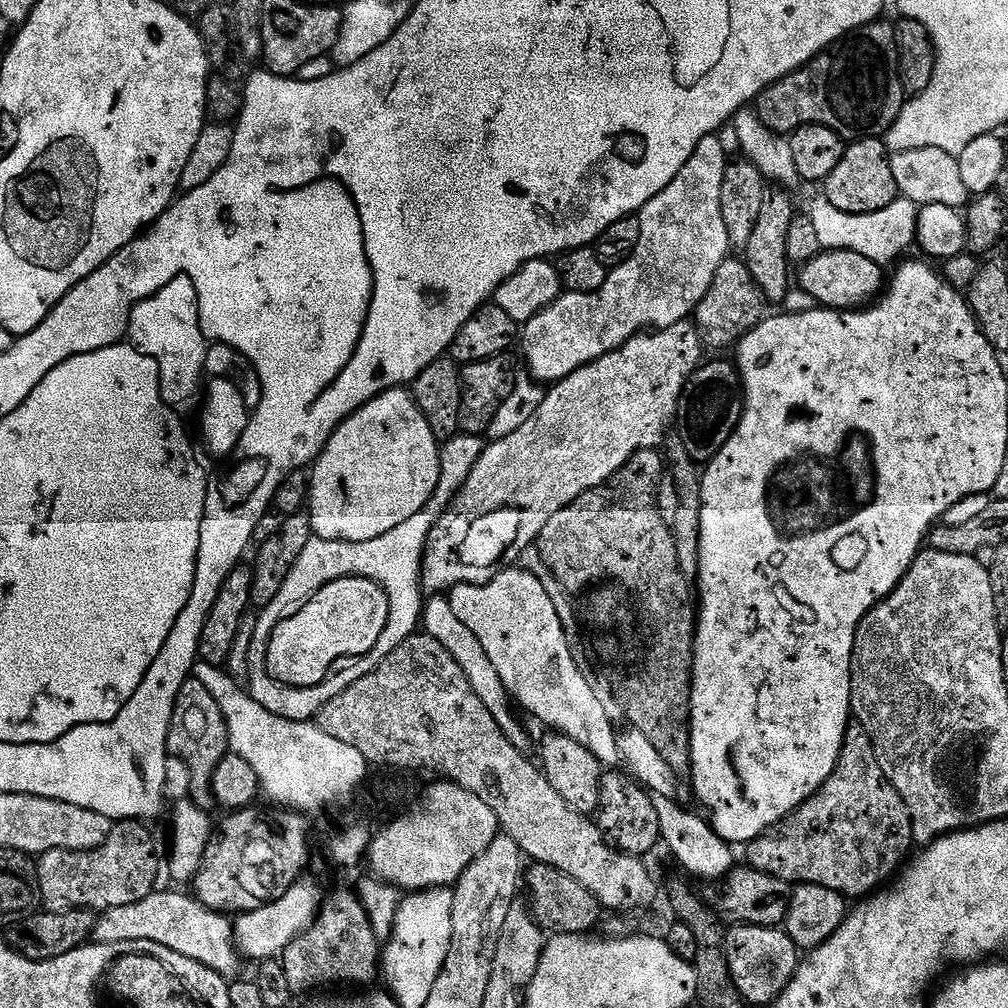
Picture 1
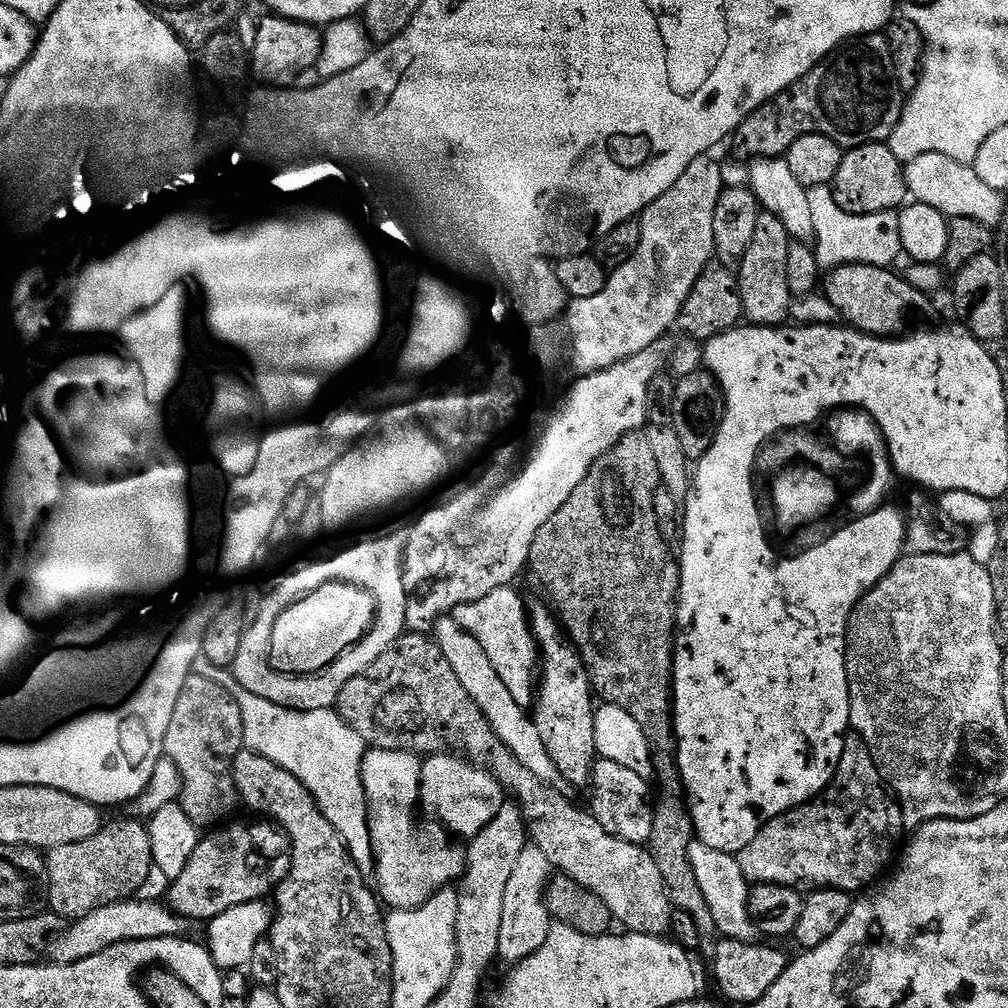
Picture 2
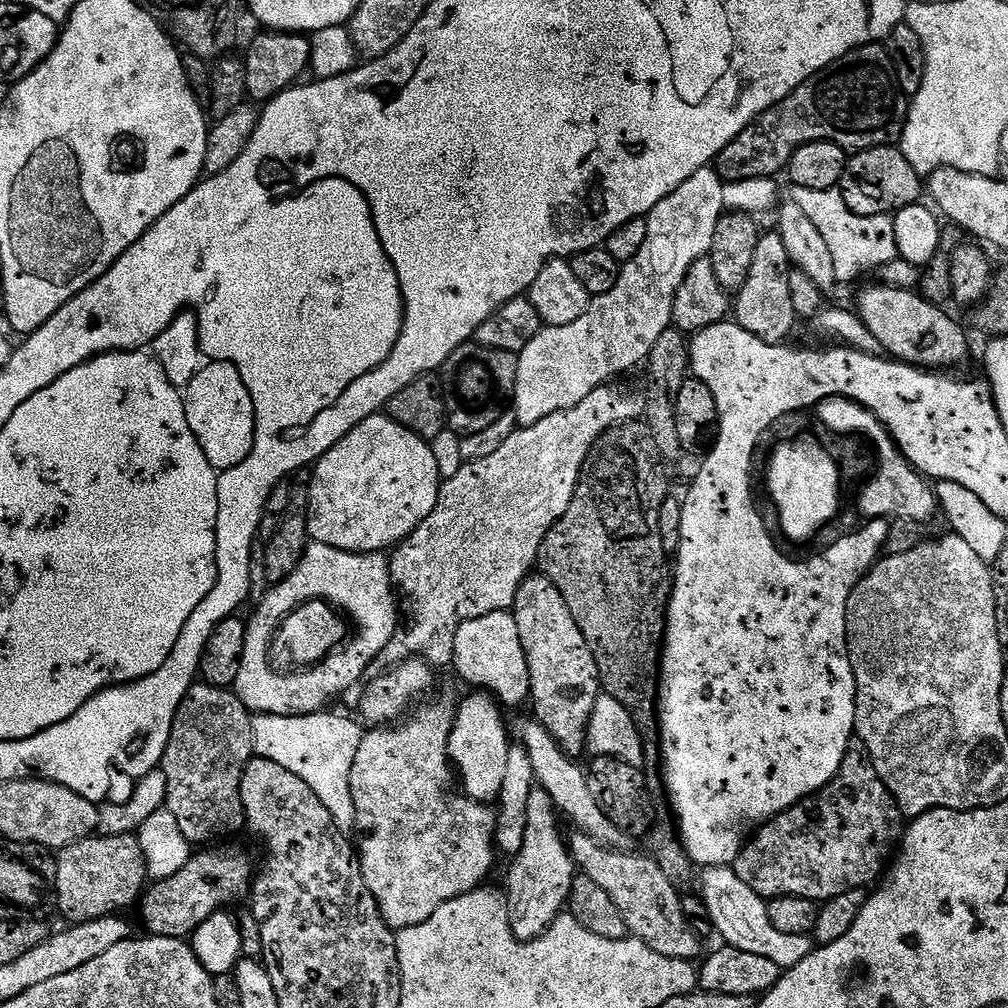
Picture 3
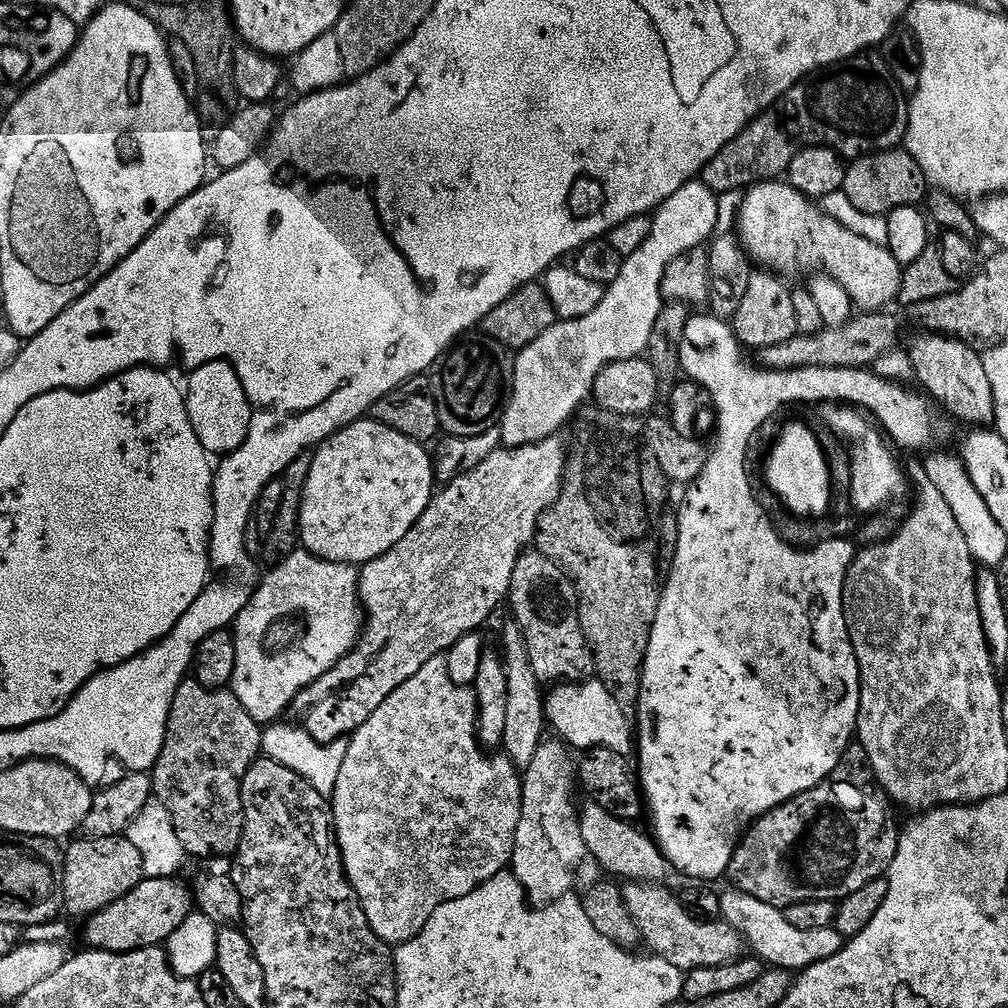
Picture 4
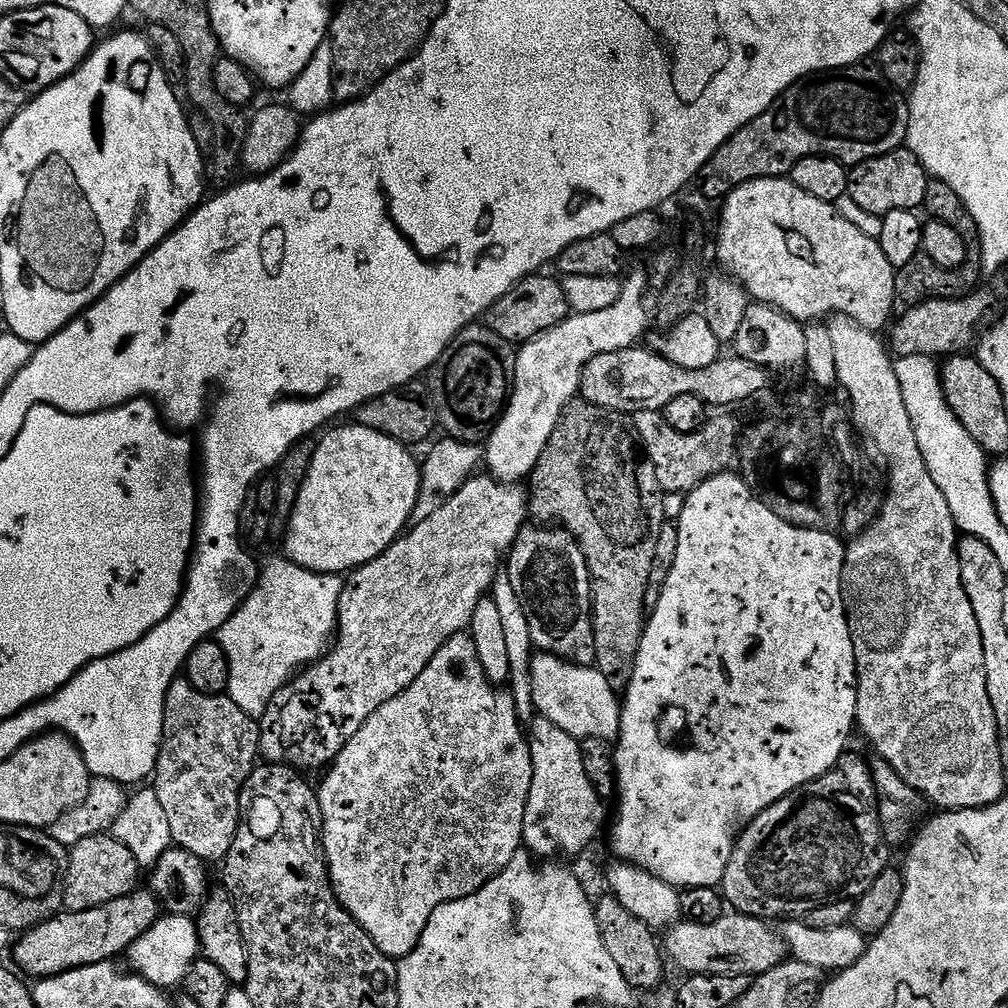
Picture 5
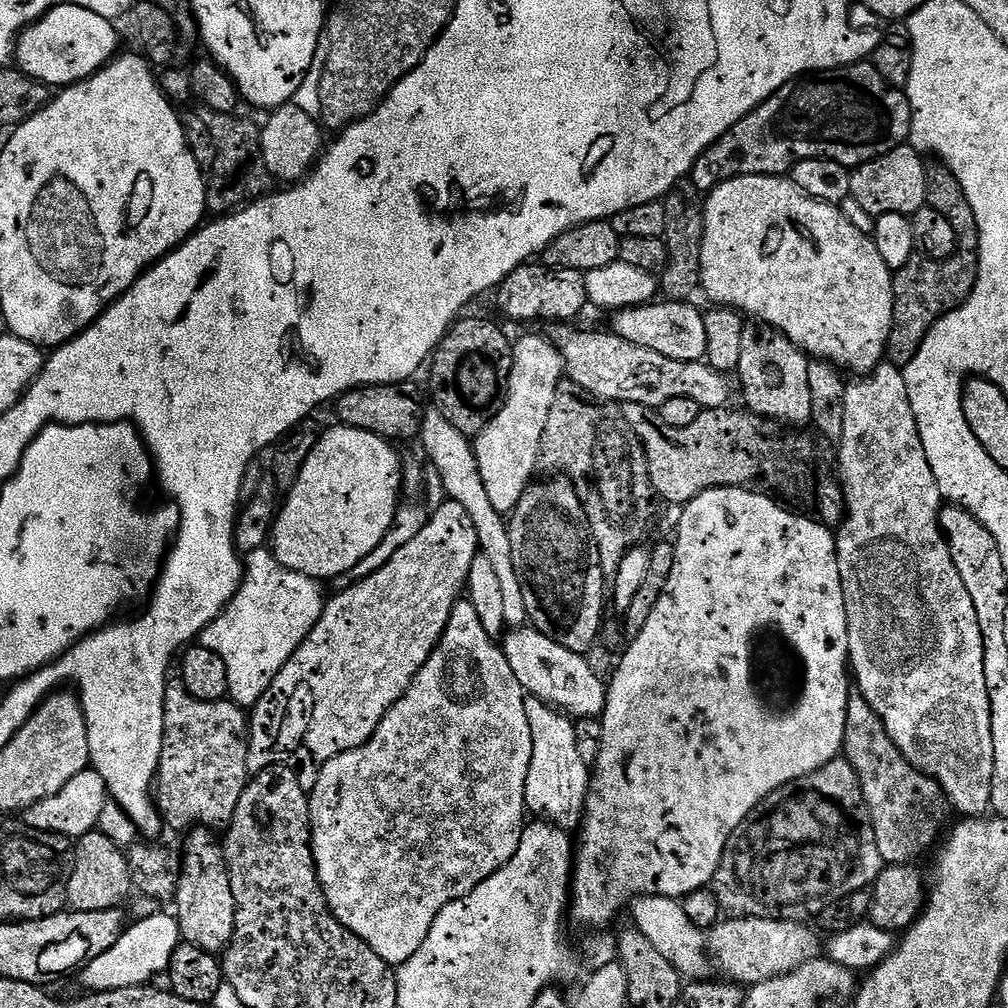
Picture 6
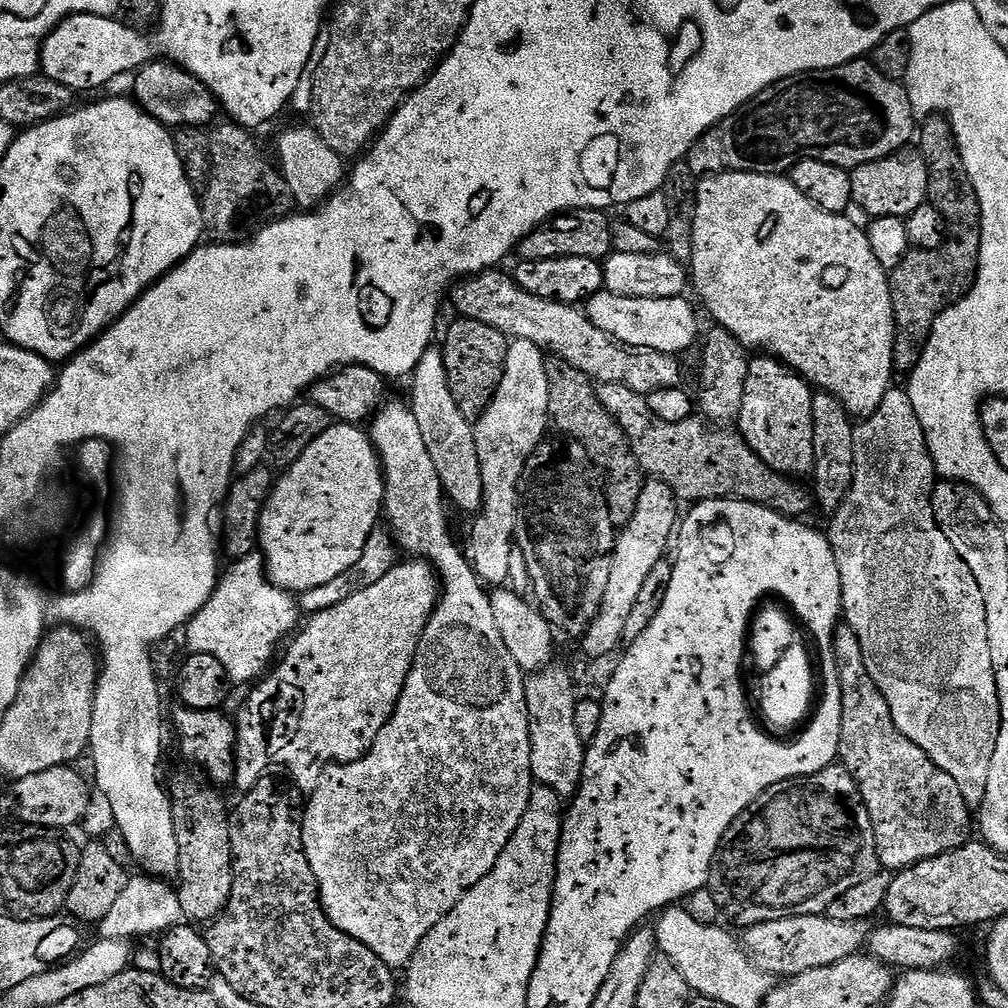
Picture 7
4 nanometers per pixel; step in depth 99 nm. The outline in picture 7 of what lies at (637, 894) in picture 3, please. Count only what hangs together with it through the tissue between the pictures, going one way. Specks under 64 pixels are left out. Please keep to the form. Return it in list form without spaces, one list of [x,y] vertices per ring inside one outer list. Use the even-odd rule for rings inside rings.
[[[827,914],[795,916],[756,924],[743,933],[742,944],[756,967],[773,978],[787,978],[806,974],[806,970],[814,970],[818,966],[842,962],[842,958],[847,956],[857,955],[867,941],[869,931],[869,925],[862,920],[834,922]]]

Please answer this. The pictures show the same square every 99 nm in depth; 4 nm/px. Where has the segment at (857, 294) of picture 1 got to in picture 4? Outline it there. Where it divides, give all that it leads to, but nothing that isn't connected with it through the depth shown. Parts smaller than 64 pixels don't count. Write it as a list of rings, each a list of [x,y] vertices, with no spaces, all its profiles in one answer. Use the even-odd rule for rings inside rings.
[[[920,334],[913,342],[912,348],[907,349],[907,353],[912,363],[915,383],[920,383],[919,387],[937,405],[940,403],[950,415],[962,423],[972,424],[968,426],[973,429],[984,430],[995,425],[994,386],[990,386],[990,378],[986,375],[986,366],[981,353],[975,352],[960,340],[935,334]]]

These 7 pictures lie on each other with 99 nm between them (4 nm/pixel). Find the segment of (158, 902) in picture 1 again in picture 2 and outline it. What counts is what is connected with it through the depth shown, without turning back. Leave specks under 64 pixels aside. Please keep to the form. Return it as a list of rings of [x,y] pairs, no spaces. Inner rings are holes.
[[[133,898],[123,900],[110,906],[102,906],[102,910],[94,910],[94,914],[86,914],[86,918],[73,920],[64,929],[64,937],[54,949],[54,960],[58,964],[70,964],[91,958],[104,950],[122,942],[136,942],[139,939],[166,939],[183,937],[186,928],[185,920],[177,916],[171,908],[163,903],[151,904],[148,900]]]

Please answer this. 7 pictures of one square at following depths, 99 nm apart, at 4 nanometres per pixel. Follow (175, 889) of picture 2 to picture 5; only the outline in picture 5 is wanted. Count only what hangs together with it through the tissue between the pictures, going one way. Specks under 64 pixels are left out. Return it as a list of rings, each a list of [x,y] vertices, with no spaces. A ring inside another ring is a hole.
[[[137,890],[122,898],[114,898],[114,902],[106,902],[106,906],[94,906],[94,910],[61,911],[51,920],[28,929],[15,941],[15,967],[25,977],[43,978],[60,975],[71,968],[115,961],[118,958],[116,956],[123,957],[161,915],[162,904],[155,893],[149,890]]]

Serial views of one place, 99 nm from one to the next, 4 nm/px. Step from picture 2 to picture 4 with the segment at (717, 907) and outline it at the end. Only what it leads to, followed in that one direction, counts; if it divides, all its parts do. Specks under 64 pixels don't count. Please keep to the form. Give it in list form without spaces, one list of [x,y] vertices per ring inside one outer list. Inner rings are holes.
[[[727,891],[719,893],[723,923],[730,925],[745,945],[751,951],[752,948],[756,951],[753,953],[763,960],[765,965],[785,970],[793,970],[792,968],[803,970],[818,962],[826,962],[826,958],[834,958],[834,954],[838,954],[838,950],[846,943],[845,937],[839,936],[835,927],[822,930],[797,930],[795,926],[790,926],[790,922],[786,922],[781,909],[766,902],[758,902],[758,898],[750,898],[744,892]]]

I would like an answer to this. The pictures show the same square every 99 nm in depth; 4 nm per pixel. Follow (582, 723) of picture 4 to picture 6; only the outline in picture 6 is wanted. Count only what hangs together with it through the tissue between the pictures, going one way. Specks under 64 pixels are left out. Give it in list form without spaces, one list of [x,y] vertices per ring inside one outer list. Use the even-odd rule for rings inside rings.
[[[531,626],[505,631],[502,647],[514,678],[518,678],[528,696],[537,696],[569,718],[603,717],[608,690],[605,681],[600,681],[599,674],[588,665],[587,655],[566,650],[566,646],[554,642],[554,638],[546,638],[546,634]]]

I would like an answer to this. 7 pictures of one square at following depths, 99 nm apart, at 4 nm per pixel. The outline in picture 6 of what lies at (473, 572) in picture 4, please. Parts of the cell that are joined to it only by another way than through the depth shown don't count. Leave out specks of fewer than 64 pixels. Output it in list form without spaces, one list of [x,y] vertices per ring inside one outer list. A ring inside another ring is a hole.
[[[445,499],[444,503],[429,515],[427,526],[413,540],[406,542],[406,546],[402,546],[402,550],[398,550],[377,572],[362,578],[357,584],[339,589],[335,593],[337,596],[333,600],[331,597],[325,603],[318,622],[312,627],[307,638],[298,646],[295,654],[282,666],[282,670],[274,678],[270,690],[266,690],[266,694],[262,694],[260,701],[250,709],[249,773],[255,774],[261,772],[263,768],[283,766],[295,770],[301,781],[308,782],[315,777],[321,764],[325,764],[328,760],[334,760],[338,754],[367,744],[368,739],[374,734],[374,730],[380,725],[385,714],[406,694],[406,690],[412,685],[412,680],[418,674],[418,670],[422,670],[426,658],[430,656],[434,646],[440,641],[450,622],[450,614],[454,610],[457,600],[461,599],[462,593],[465,591],[470,566],[479,552],[478,534],[474,530],[474,522],[470,520],[470,514],[466,514],[466,510],[462,510],[462,506],[458,506],[458,502]]]

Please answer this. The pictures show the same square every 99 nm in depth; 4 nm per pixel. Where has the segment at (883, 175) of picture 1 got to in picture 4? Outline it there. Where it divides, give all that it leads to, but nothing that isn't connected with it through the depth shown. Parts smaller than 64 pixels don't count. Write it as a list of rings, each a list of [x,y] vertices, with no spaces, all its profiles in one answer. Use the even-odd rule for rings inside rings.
[[[907,150],[875,152],[861,156],[847,165],[848,173],[842,191],[865,214],[887,217],[889,212],[899,208],[915,208],[925,203],[930,191],[928,180],[922,174],[922,166],[914,162]]]

